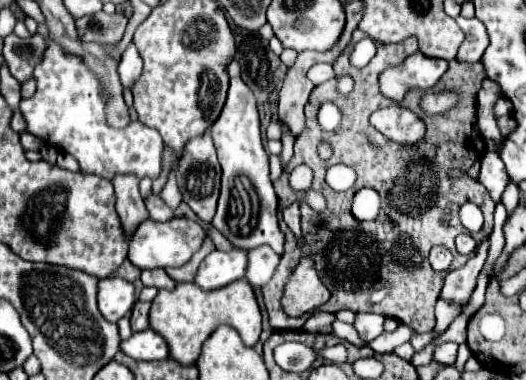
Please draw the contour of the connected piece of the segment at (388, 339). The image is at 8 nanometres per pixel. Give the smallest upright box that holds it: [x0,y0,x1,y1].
[370,325,414,354]

